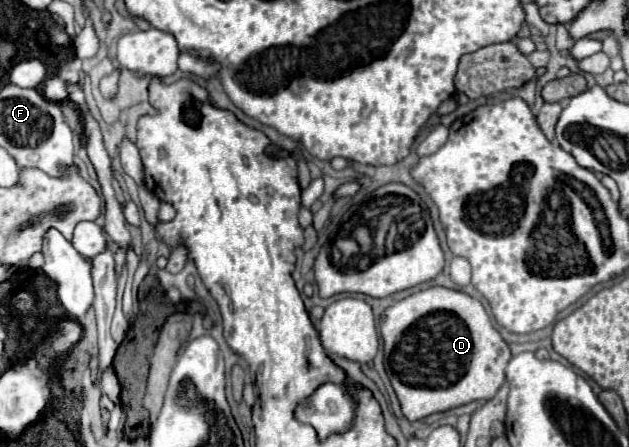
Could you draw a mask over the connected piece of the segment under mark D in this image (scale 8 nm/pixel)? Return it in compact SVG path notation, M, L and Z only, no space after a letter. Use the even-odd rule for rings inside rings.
M429 287L429 289L423 289L423 291L417 291L397 303L393 303L391 307L385 309L385 315L381 319L381 337L383 337L383 345L385 345L385 369L387 369L387 375L391 379L391 385L397 393L397 399L401 403L401 411L403 415L409 419L409 421L419 421L419 419L425 419L433 413L441 413L441 411L449 411L449 409L455 409L455 407L461 407L461 405L467 405L471 401L487 401L491 397L495 397L495 391L499 391L499 387L505 383L505 367L511 359L511 349L509 345L503 341L503 337L499 335L499 331L491 325L489 321L489 315L485 313L483 305L463 293L463 291L455 291L455 289L445 289L445 287Z

